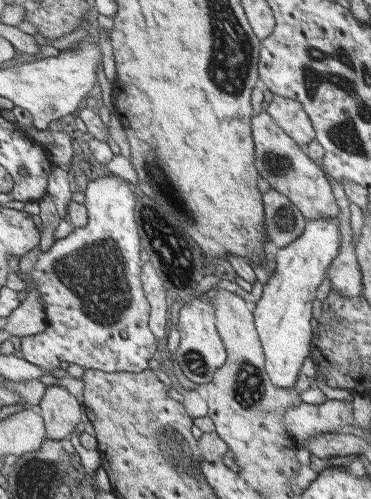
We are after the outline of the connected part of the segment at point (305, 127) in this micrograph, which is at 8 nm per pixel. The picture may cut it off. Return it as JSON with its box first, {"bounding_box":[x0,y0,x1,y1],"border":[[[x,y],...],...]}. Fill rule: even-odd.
{"bounding_box":[265,94,315,146],"border":[[[272,94],[271,101],[265,106],[265,112],[300,146],[315,139],[313,124],[301,103]]]}

